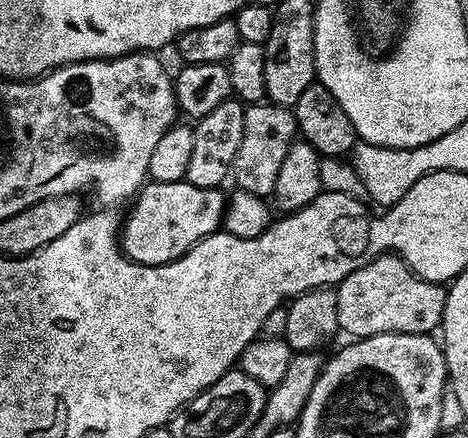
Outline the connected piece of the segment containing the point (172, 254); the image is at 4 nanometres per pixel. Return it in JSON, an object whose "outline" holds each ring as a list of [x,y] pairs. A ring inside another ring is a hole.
{"outline":[[[147,180],[138,190],[129,206],[130,214],[124,217],[120,225],[120,244],[123,253],[130,260],[141,265],[166,265],[177,257],[182,257],[191,247],[198,245],[205,237],[219,232],[226,216],[227,194],[221,188],[201,189],[192,183],[177,181],[176,183],[160,183]]]}

